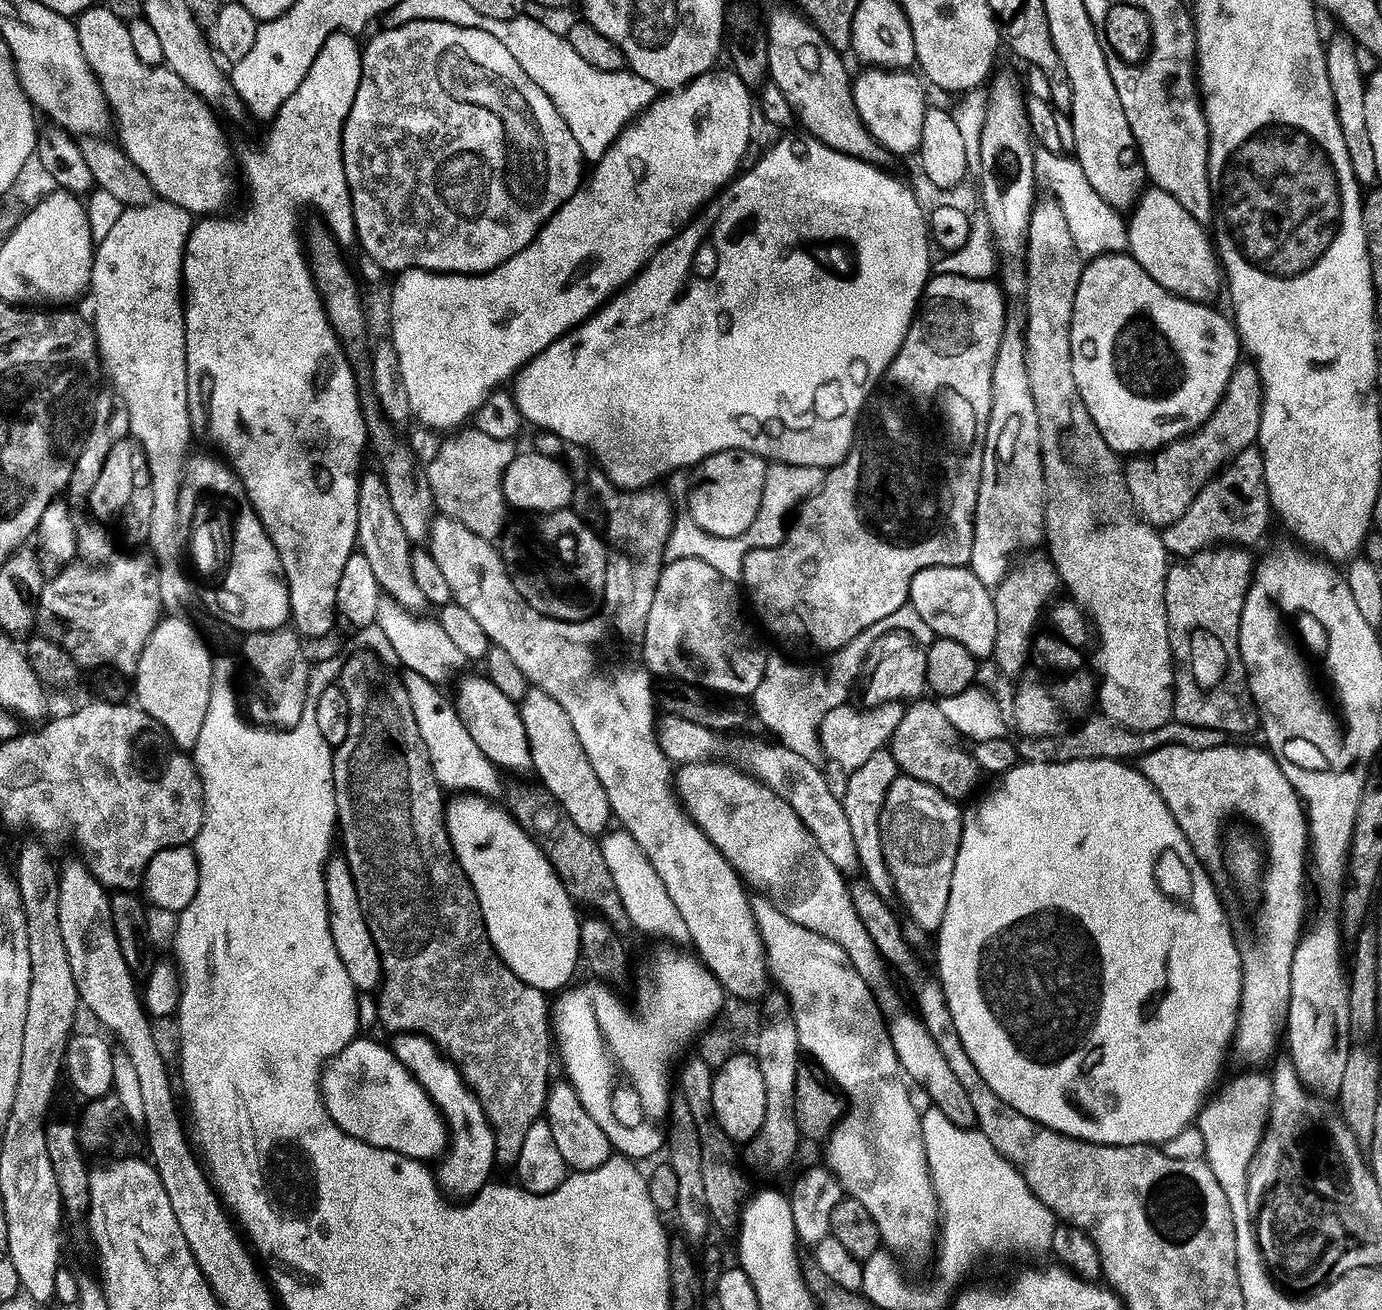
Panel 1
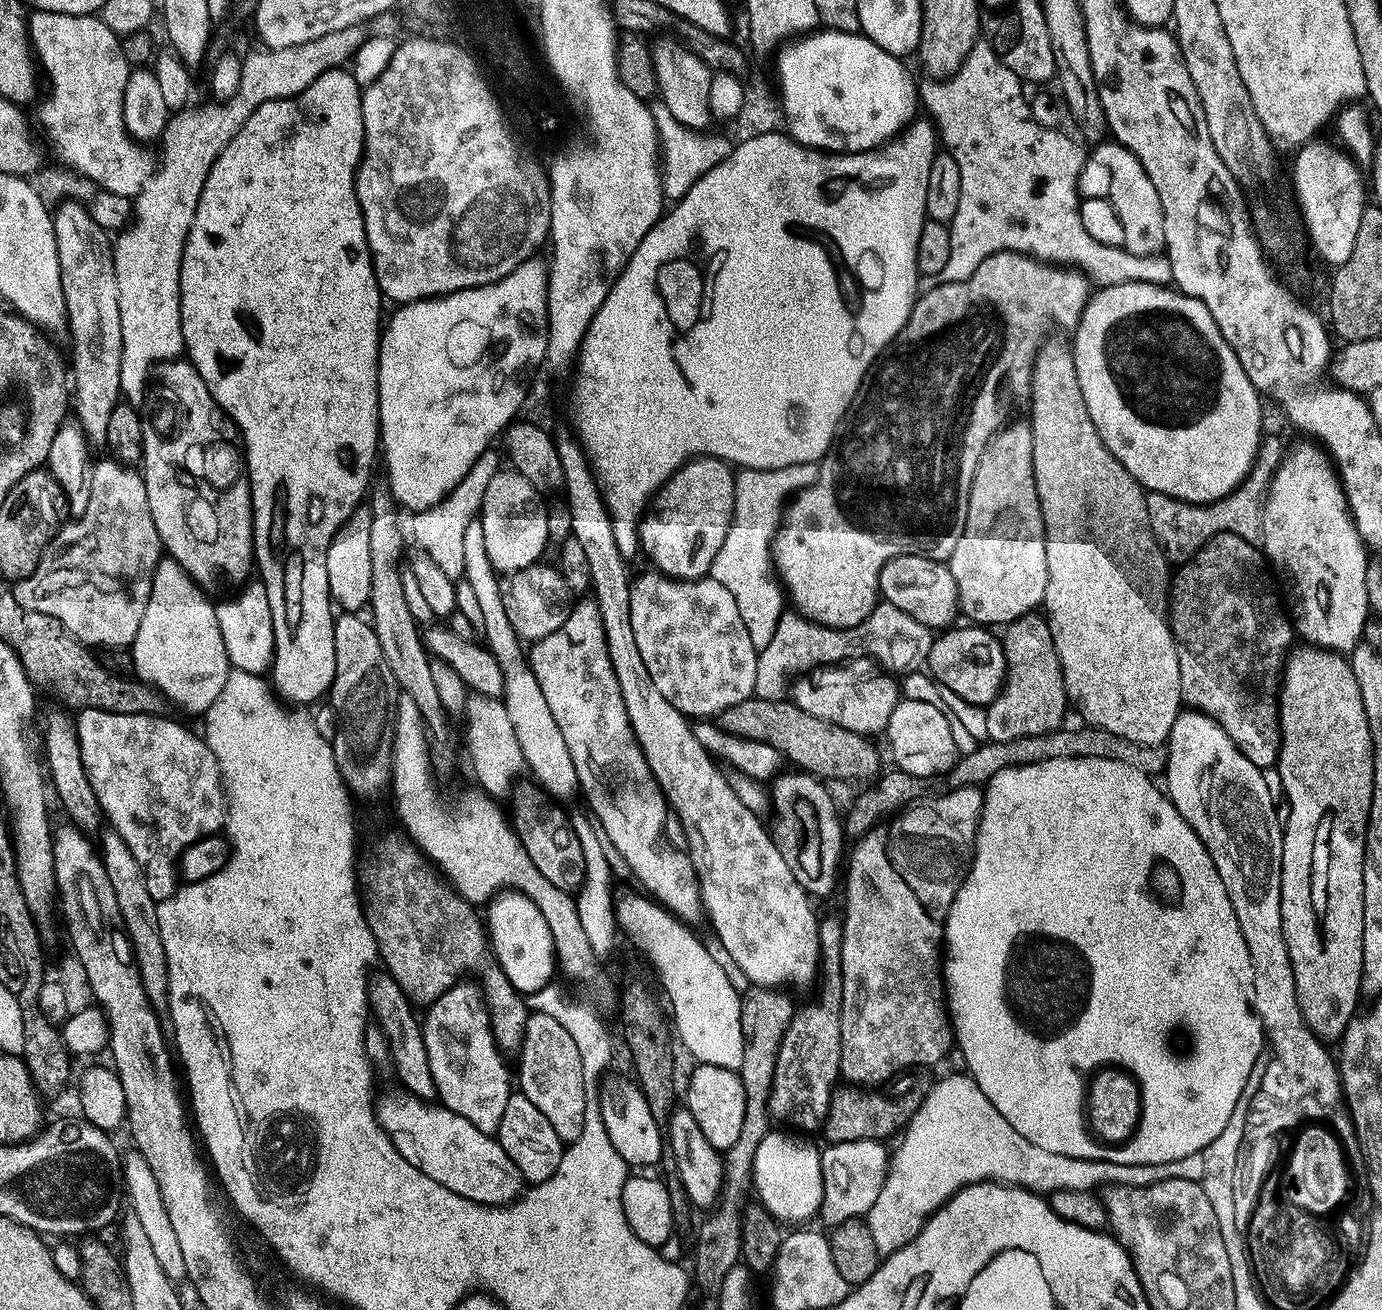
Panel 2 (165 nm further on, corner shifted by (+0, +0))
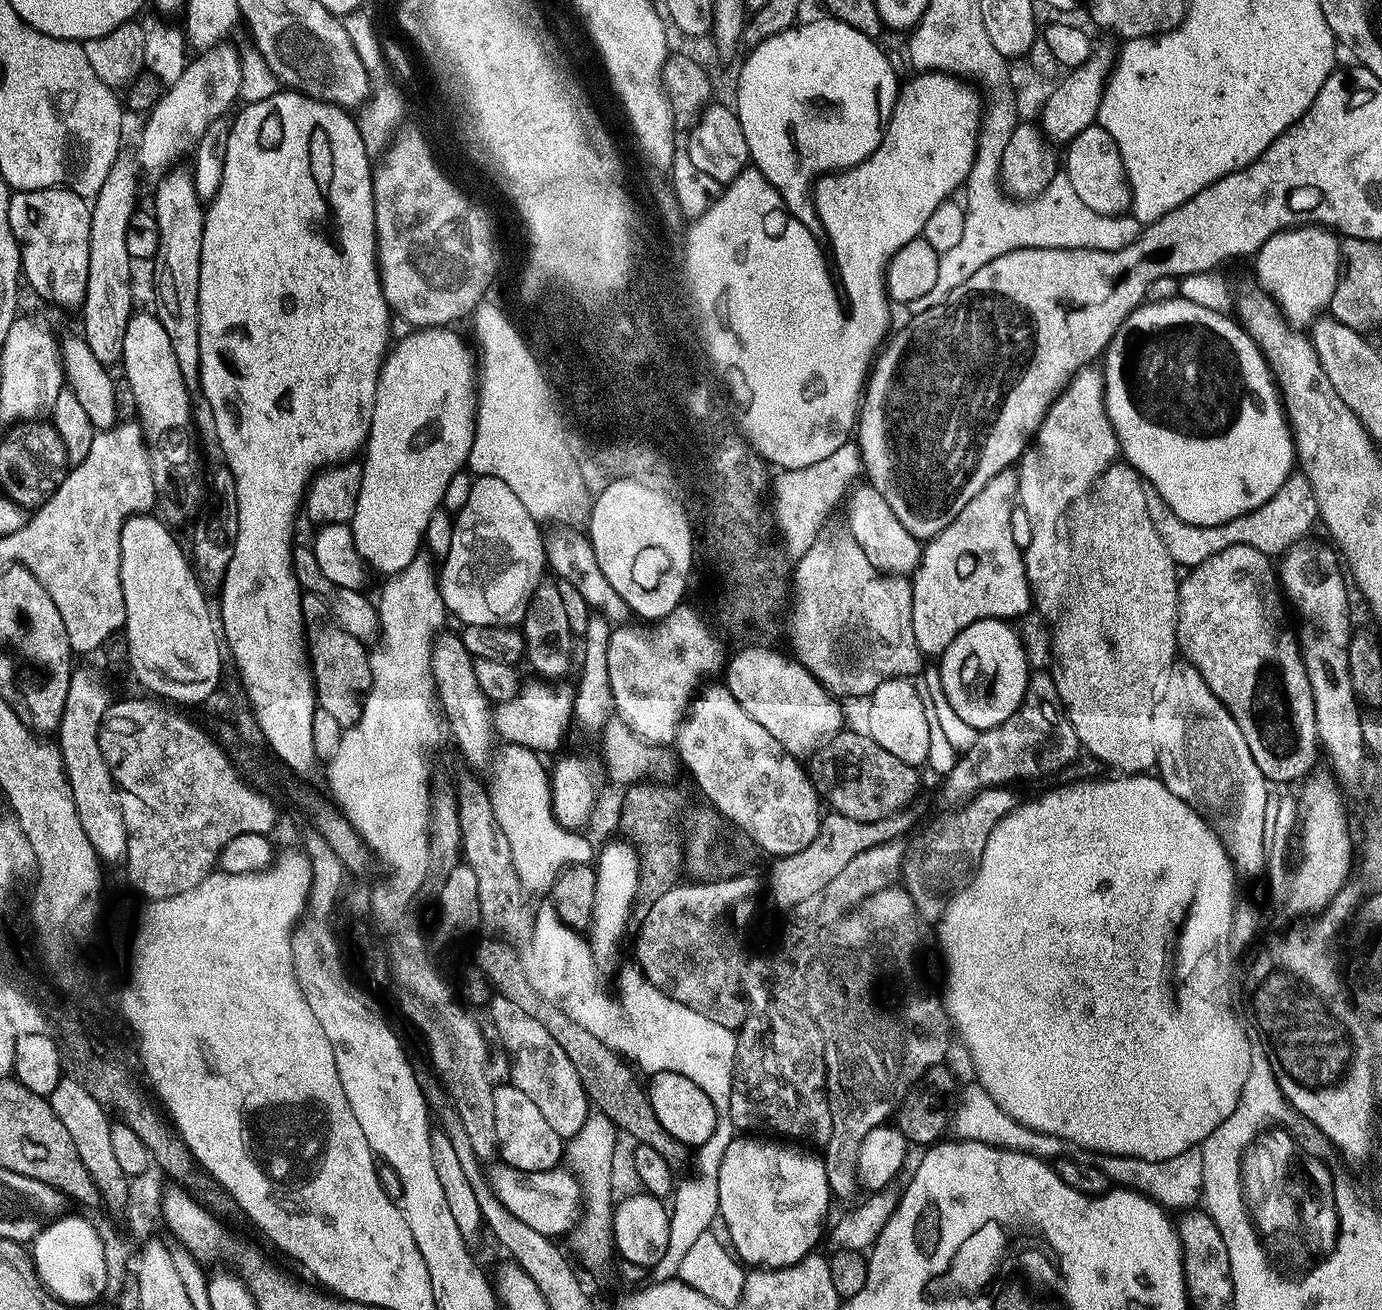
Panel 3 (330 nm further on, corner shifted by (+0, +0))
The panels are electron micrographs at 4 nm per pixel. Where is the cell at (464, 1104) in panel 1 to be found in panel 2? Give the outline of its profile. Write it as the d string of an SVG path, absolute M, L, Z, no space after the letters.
M457 982L441 992L433 1004L427 1005L425 1016L422 1016L426 1058L430 1058L430 1074L434 1074L434 1086L439 1103L449 1108L454 1114L462 1114L466 1122L478 1126L478 1130L496 1134L502 1114L505 1113L507 1100L514 1093L514 1084L508 1081L508 1068L504 1065L505 1053L496 1044L492 1036L492 1024L488 1020L488 1010L483 995L475 983L463 988Z

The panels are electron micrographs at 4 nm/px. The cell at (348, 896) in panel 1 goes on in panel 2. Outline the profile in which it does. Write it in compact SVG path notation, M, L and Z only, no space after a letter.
M373 971L368 978L368 1006L375 1027L379 1028L381 1036L388 1043L390 1065L401 1080L403 1089L412 1093L420 1100L429 1102L437 1099L434 1086L434 1074L430 1074L430 1058L426 1058L424 1045L424 1030L418 1016L415 1016L414 1006L402 990L402 986L387 971Z

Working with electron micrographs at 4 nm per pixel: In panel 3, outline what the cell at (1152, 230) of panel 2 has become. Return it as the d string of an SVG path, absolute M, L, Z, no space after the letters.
M1093 126L1082 130L1074 139L1066 145L1068 151L1068 169L1066 175L1070 186L1074 186L1074 194L1090 210L1094 210L1102 216L1119 217L1119 212L1127 213L1130 208L1130 193L1128 191L1128 179L1124 175L1124 167L1116 150L1116 144L1106 134L1106 130L1099 126Z

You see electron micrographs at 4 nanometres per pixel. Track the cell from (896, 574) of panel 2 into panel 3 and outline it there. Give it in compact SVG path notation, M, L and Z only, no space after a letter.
M864 484L861 488L856 488L852 493L847 493L846 504L848 500L848 525L847 531L862 546L862 550L866 554L866 558L870 558L873 566L880 569L885 574L893 576L901 576L903 578L911 577L916 571L916 567L920 565L920 553L922 551L921 541L913 539L913 537L905 530L898 518L892 512L891 503L886 499L883 491L879 492L876 488Z

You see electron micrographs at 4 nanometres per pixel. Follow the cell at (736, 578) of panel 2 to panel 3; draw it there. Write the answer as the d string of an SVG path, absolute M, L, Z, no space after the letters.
M845 446L830 458L805 468L785 468L777 471L770 480L770 508L774 513L775 531L780 531L783 547L792 558L803 556L804 551L815 542L821 531L820 523L828 510L841 503L840 487L862 468L862 457L855 447Z

